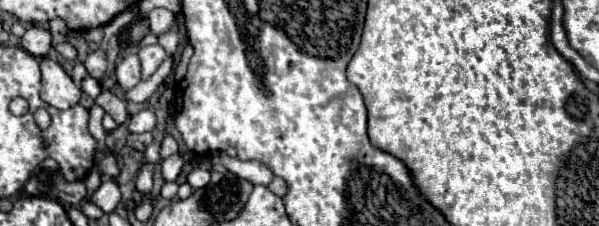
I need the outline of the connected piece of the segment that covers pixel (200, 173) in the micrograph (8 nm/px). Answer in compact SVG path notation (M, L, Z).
M197 167L197 169L193 169L193 171L189 173L189 185L191 185L193 189L205 187L205 183L209 183L209 171Z

